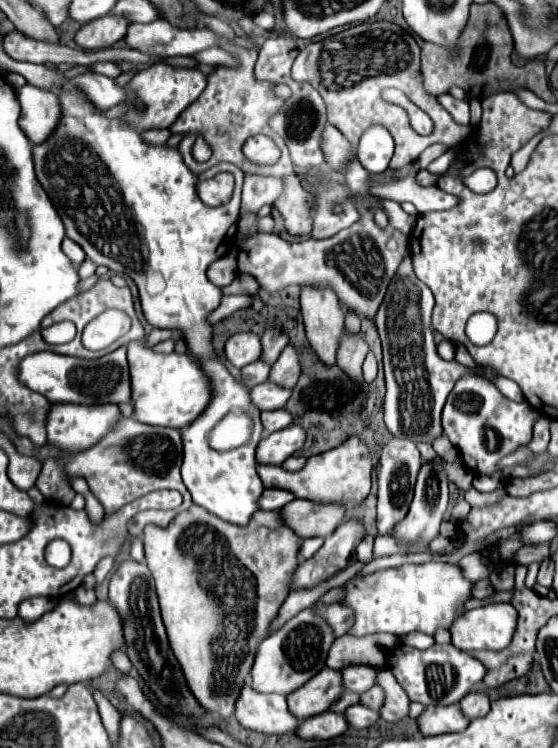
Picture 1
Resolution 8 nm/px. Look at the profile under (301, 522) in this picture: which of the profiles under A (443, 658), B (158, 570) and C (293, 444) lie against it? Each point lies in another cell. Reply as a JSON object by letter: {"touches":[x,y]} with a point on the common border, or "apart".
{"A":"apart","B":{"touches":[290,526]},"C":"apart"}

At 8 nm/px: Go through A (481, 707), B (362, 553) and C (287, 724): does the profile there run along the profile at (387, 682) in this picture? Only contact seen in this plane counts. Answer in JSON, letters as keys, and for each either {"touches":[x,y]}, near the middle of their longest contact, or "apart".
{"A":"apart","B":"apart","C":"apart"}

